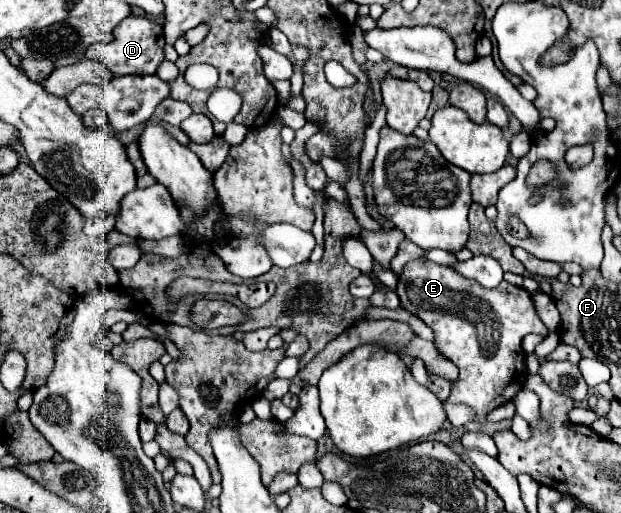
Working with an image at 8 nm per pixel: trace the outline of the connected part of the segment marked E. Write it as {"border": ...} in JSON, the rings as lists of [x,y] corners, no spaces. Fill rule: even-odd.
{"border":[[[408,261],[402,269],[402,273],[398,275],[396,293],[400,297],[402,307],[406,311],[410,311],[412,315],[420,317],[434,331],[434,345],[436,345],[438,353],[458,367],[460,375],[452,385],[452,391],[448,397],[450,401],[472,407],[478,415],[478,421],[484,421],[490,411],[512,401],[522,391],[524,381],[528,377],[528,369],[524,365],[526,353],[522,351],[520,341],[528,333],[538,333],[542,337],[548,335],[546,325],[540,321],[540,317],[534,311],[532,297],[528,291],[524,291],[522,287],[514,287],[506,281],[502,281],[494,289],[486,289],[486,287],[480,287],[476,281],[458,275],[452,267],[436,265],[432,261],[426,261],[426,263]],[[520,351],[522,351],[522,367],[516,367],[516,359],[518,359]]]}

